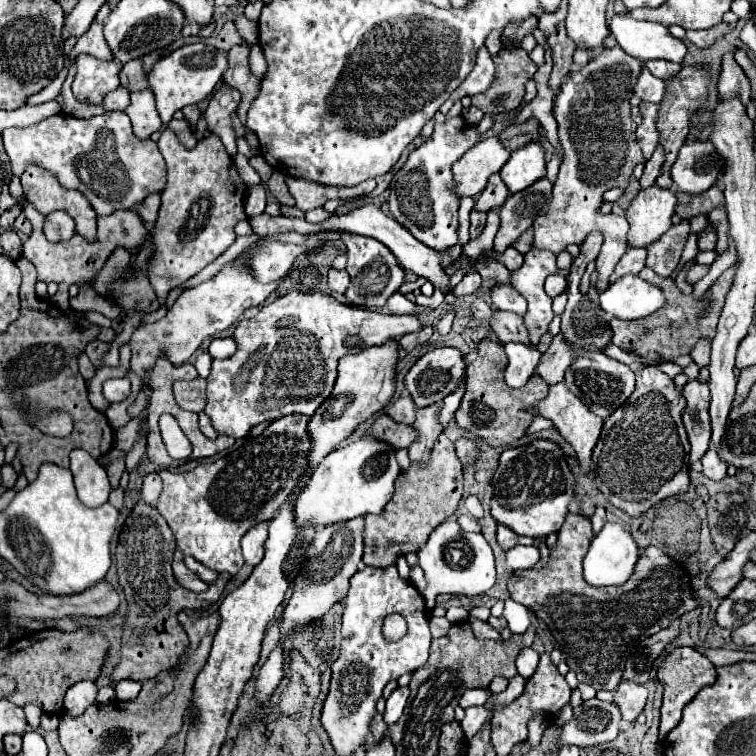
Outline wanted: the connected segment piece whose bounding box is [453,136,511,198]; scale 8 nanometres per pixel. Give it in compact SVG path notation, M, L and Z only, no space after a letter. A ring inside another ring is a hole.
M495 136L485 138L477 146L473 146L473 150L467 150L453 164L457 196L477 196L479 192L483 192L489 176L499 172L509 156L511 152L503 148L503 144Z

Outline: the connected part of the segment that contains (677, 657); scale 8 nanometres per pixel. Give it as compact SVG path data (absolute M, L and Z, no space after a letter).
M675 648L659 666L657 670L657 678L663 684L665 692L663 692L663 704L661 704L661 726L659 726L659 736L665 738L669 734L669 730L673 730L679 720L681 720L681 712L683 708L693 700L693 696L707 684L713 684L717 678L715 666L697 650L693 648Z

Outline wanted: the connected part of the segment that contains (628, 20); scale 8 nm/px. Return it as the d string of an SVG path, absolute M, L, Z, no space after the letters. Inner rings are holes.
M625 14L625 16L613 16L609 28L619 46L627 54L643 62L671 60L681 64L687 54L685 42L671 36L671 32L661 24L639 22L633 20L629 14Z

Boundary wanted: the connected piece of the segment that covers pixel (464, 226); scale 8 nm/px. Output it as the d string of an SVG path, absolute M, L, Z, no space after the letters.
M463 198L459 204L459 236L463 242L469 240L469 212L473 204L473 198Z

